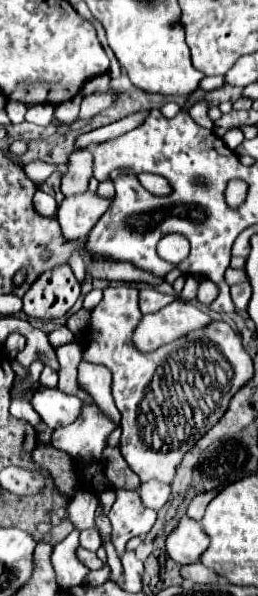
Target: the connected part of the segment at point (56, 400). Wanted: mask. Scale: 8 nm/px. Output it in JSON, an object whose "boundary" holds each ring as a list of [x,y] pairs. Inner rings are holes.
{"boundary":[[[60,389],[38,391],[32,399],[32,407],[50,429],[74,423],[78,413],[82,413],[82,401],[74,395],[62,393]]]}

